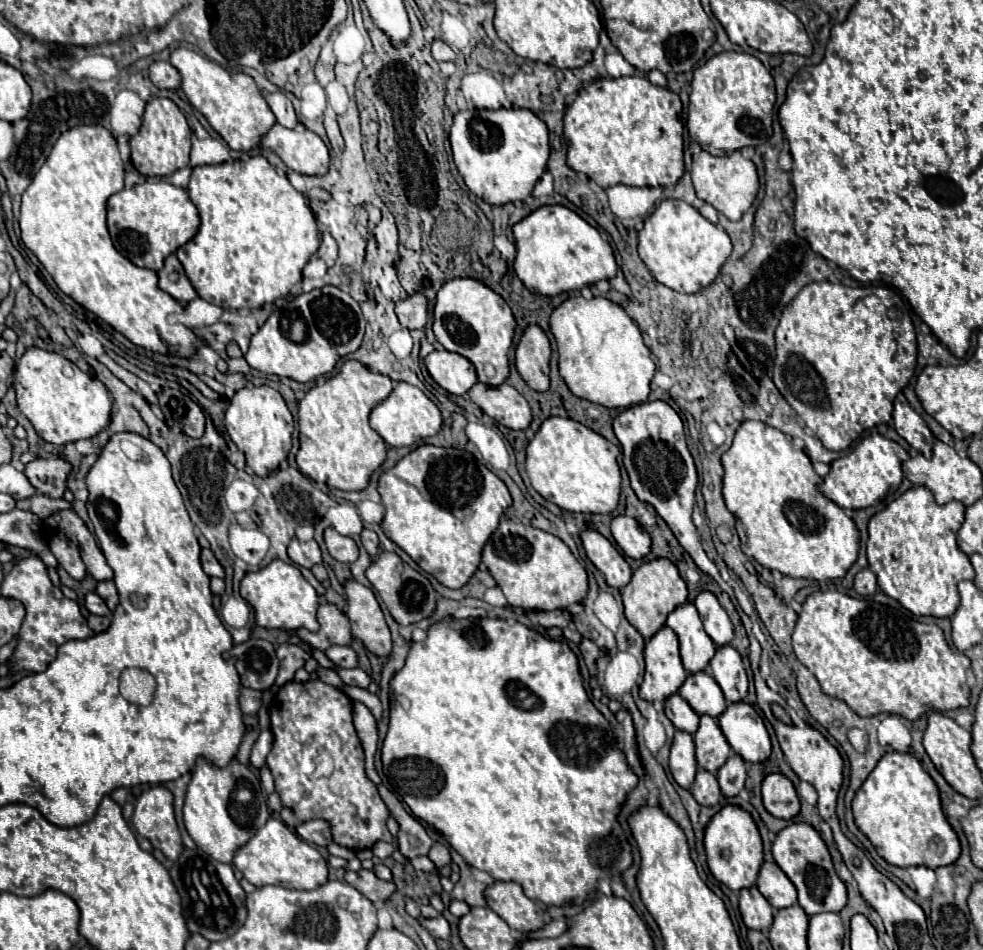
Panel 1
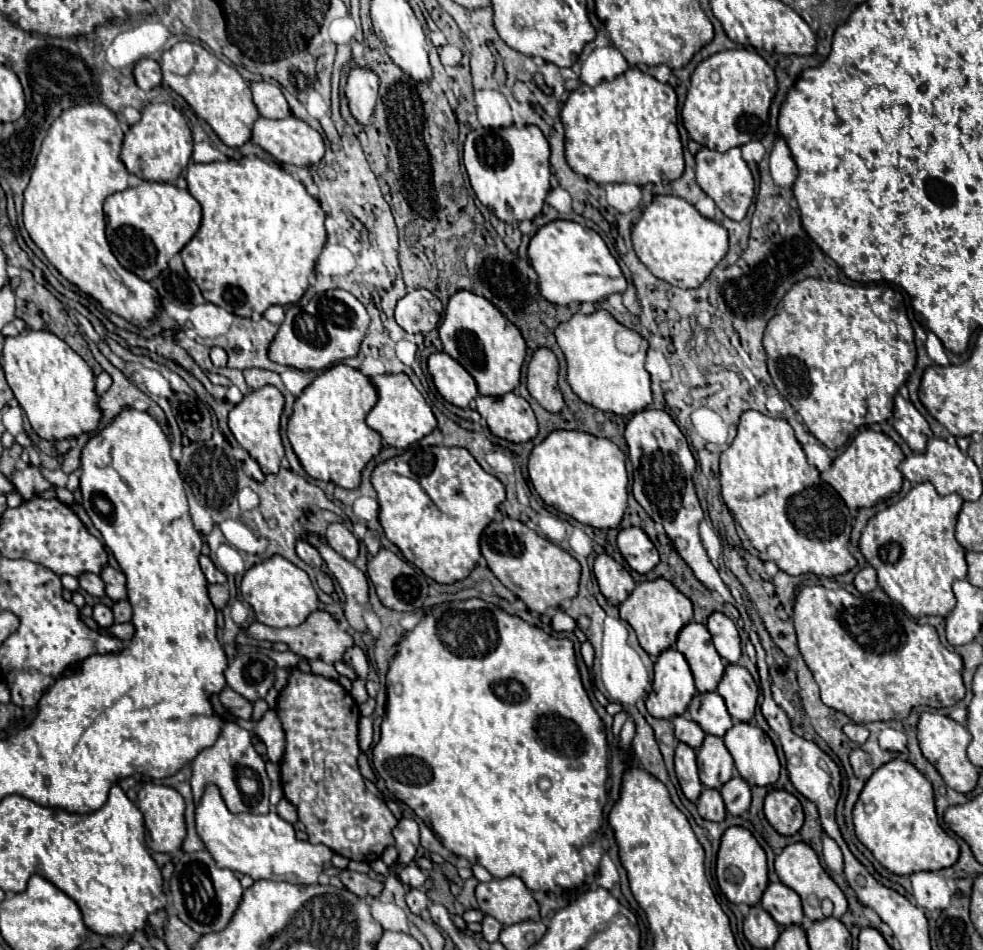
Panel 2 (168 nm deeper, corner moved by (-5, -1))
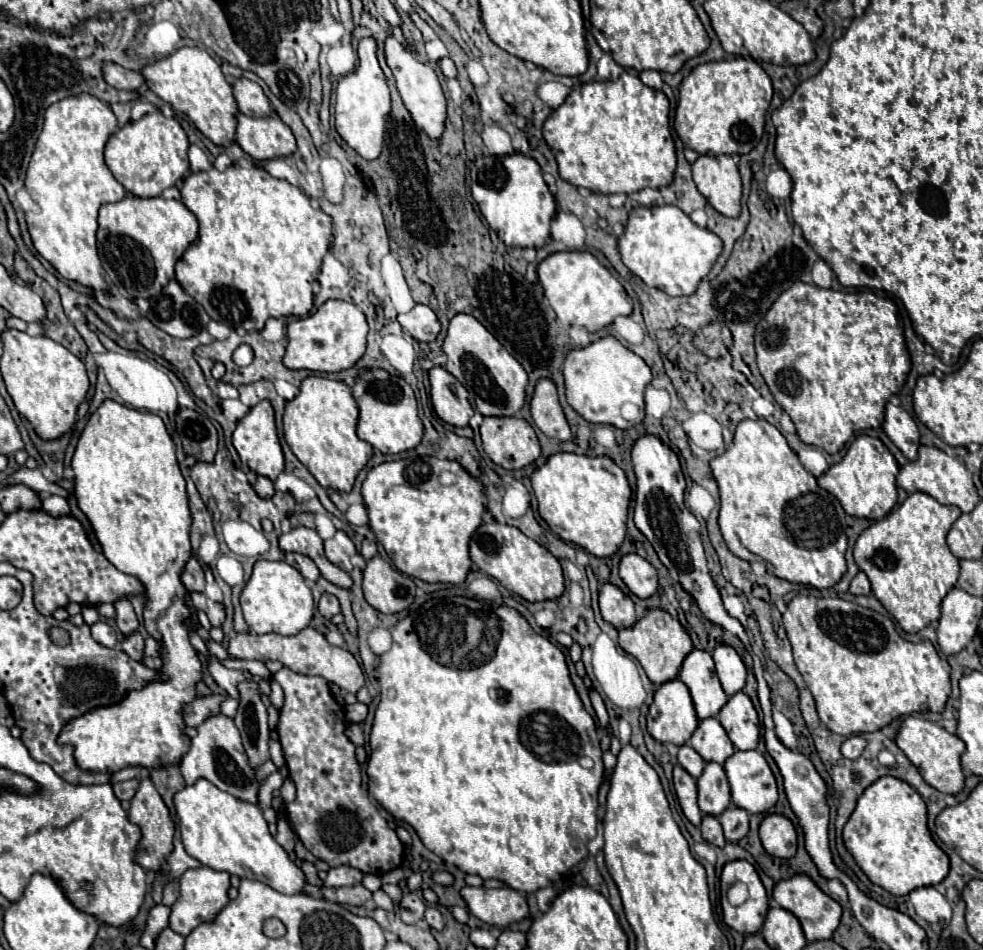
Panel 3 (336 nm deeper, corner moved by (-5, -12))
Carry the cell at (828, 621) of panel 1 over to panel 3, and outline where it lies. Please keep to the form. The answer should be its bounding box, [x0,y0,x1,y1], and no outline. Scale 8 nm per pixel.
[783,596,951,736]

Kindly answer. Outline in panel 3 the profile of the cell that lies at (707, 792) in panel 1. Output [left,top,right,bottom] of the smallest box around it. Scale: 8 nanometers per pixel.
[701,816,725,846]

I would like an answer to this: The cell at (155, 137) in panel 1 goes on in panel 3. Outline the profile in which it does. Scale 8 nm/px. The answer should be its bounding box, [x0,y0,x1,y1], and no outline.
[105,112,189,198]

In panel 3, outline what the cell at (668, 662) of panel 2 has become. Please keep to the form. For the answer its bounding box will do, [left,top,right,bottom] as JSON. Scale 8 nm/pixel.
[647,678,699,744]

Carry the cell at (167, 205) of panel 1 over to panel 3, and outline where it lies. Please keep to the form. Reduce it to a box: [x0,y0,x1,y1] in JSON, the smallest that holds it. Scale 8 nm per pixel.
[97,194,197,298]

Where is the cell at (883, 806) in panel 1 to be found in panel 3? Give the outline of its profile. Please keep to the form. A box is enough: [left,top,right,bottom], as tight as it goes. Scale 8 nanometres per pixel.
[843,776,949,896]

